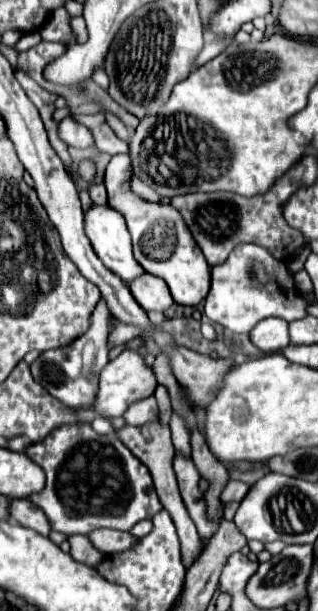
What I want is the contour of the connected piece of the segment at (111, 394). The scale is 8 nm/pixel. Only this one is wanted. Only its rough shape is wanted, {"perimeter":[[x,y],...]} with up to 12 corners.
{"perimeter":[[125,349],[101,371],[93,409],[81,421],[121,417],[151,397],[153,369]]}

